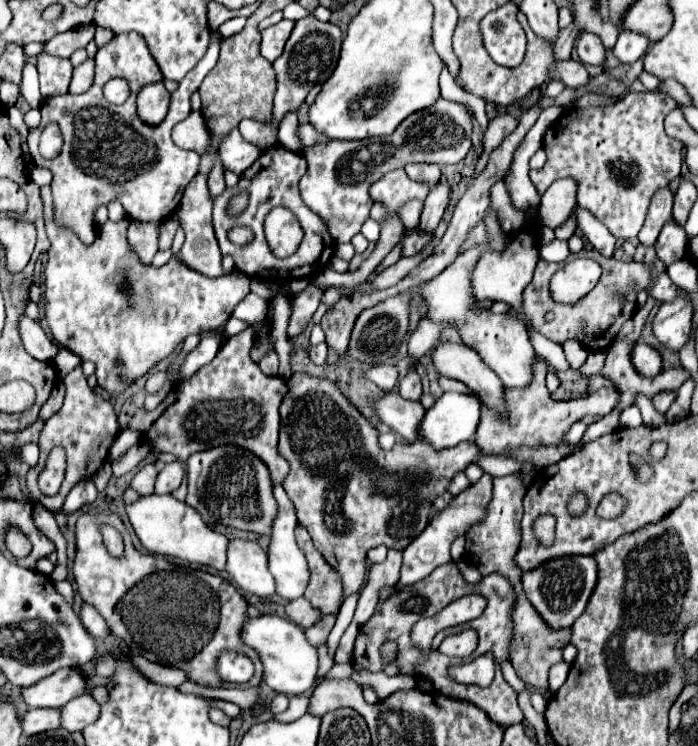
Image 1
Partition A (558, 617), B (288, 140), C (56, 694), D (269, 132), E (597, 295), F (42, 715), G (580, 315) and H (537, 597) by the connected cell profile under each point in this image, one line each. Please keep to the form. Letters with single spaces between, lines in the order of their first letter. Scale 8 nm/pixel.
A H
B
C
D
E G
F

